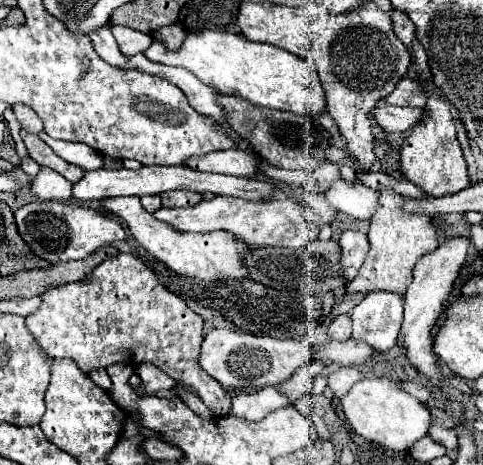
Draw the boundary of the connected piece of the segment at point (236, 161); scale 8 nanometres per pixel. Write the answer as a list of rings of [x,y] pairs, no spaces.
[[[218,150],[206,156],[190,158],[186,160],[186,166],[200,172],[218,172],[244,178],[256,178],[258,174],[258,158],[242,150]]]

